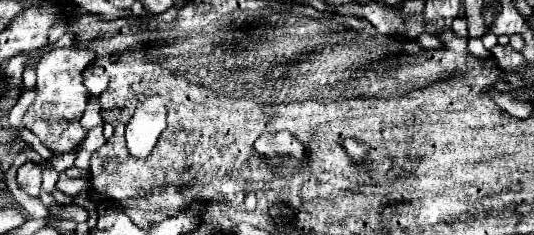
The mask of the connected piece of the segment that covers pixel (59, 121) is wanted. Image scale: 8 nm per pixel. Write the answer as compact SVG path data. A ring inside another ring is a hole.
M67 47L67 49L51 49L41 55L37 63L37 85L35 85L35 103L27 109L23 123L29 131L33 131L41 143L53 153L67 153L77 149L87 131L79 125L83 111L87 107L87 87L83 85L83 69L91 67L95 59L95 51Z

